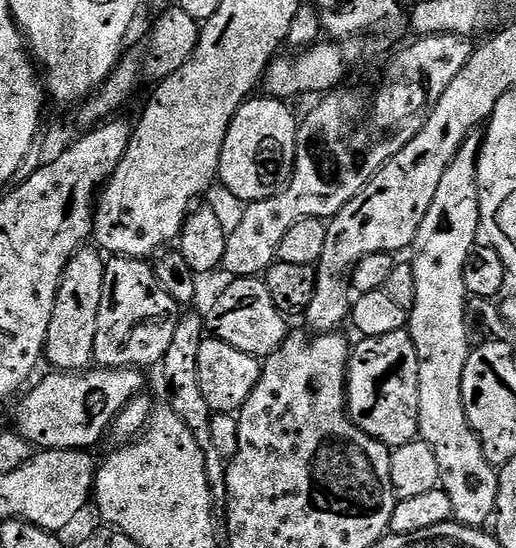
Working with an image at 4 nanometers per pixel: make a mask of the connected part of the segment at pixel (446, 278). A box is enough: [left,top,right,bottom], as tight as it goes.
[407,132,500,528]

